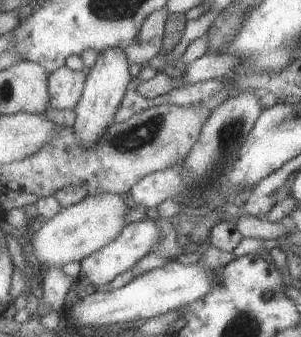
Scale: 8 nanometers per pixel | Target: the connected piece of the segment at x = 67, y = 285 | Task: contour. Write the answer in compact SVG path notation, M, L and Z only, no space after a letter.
M59 266L48 268L49 273L43 278L44 304L48 306L50 311L57 311L59 314L65 309L65 301L67 295L73 287L75 277L71 277L63 271Z

